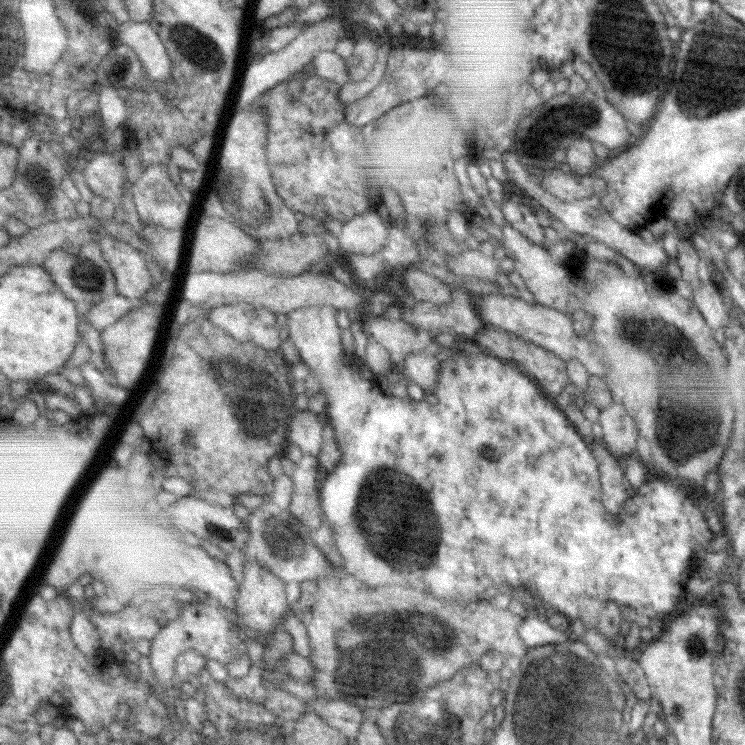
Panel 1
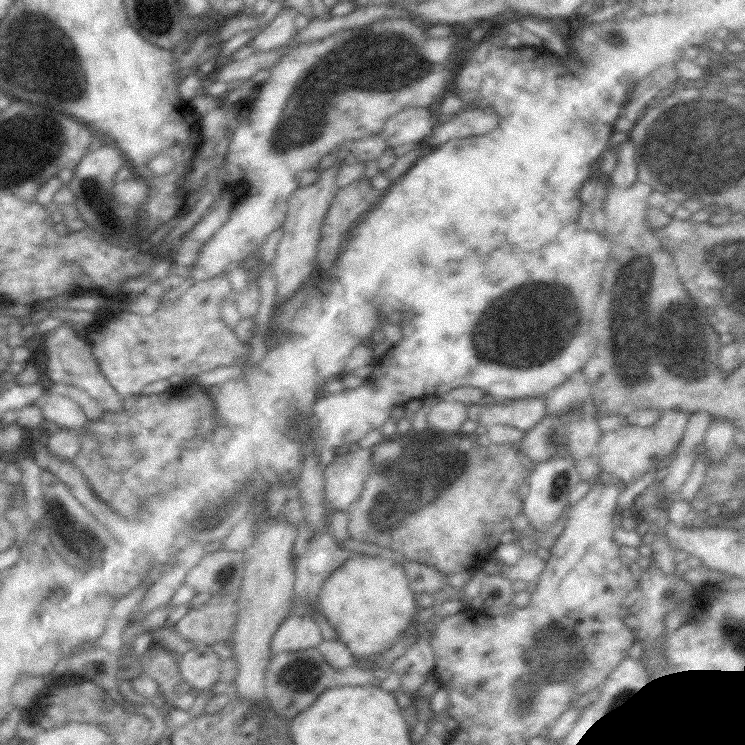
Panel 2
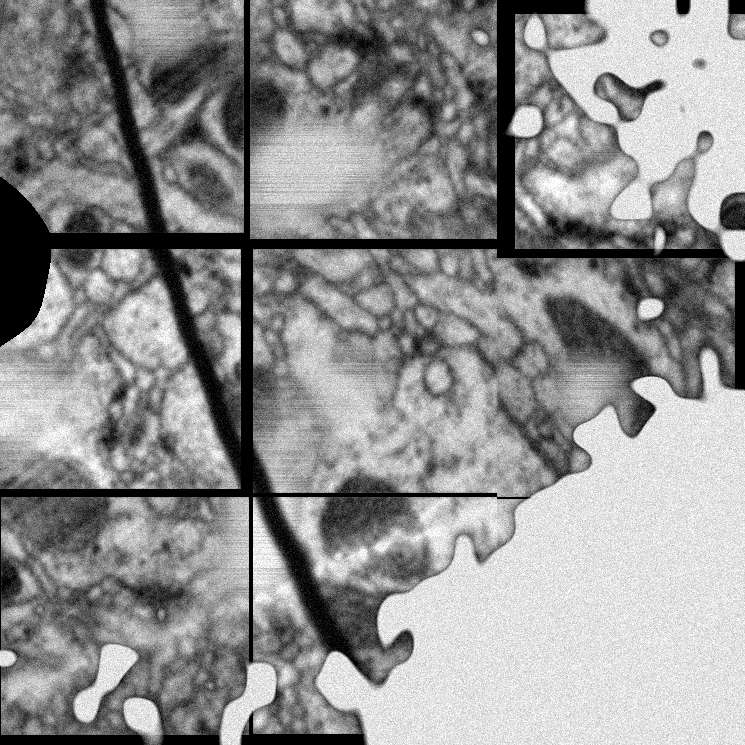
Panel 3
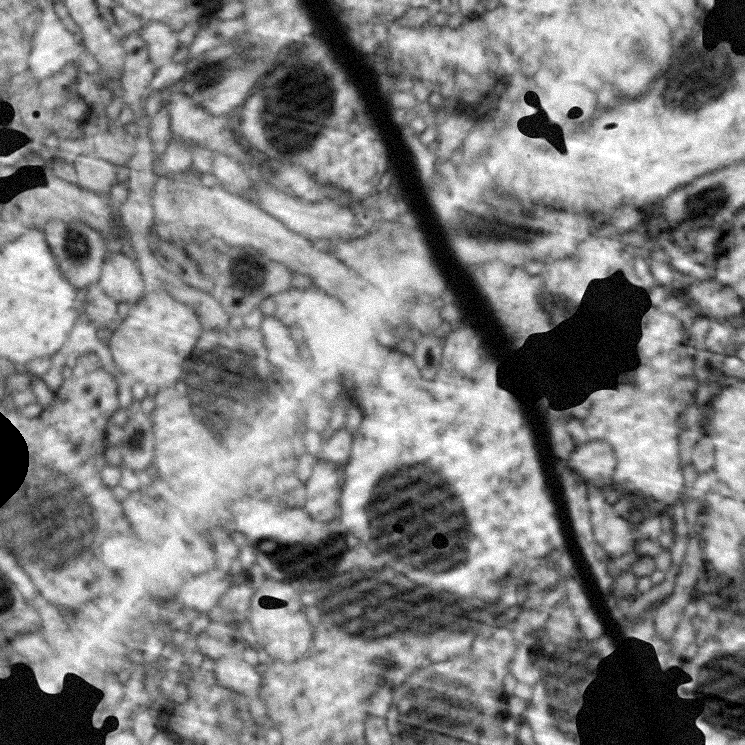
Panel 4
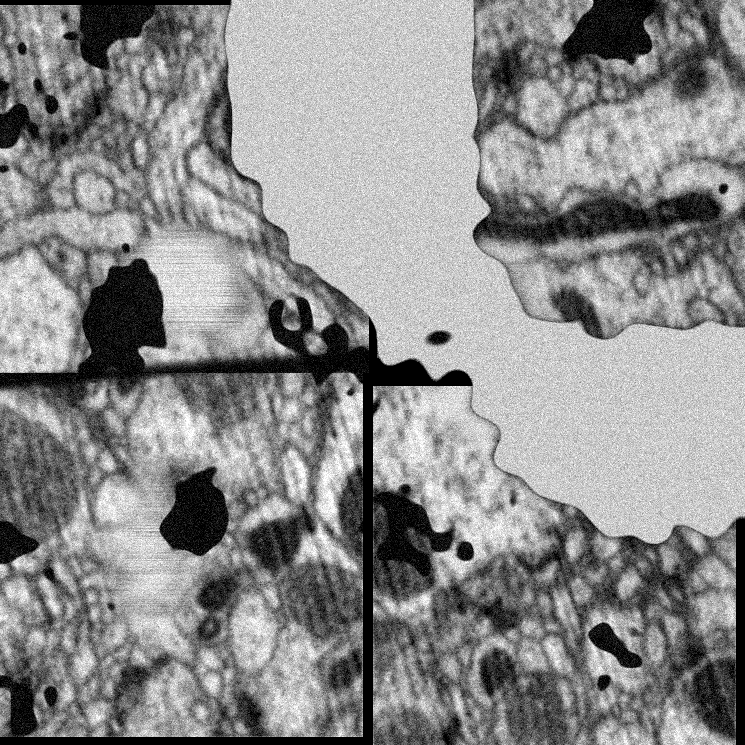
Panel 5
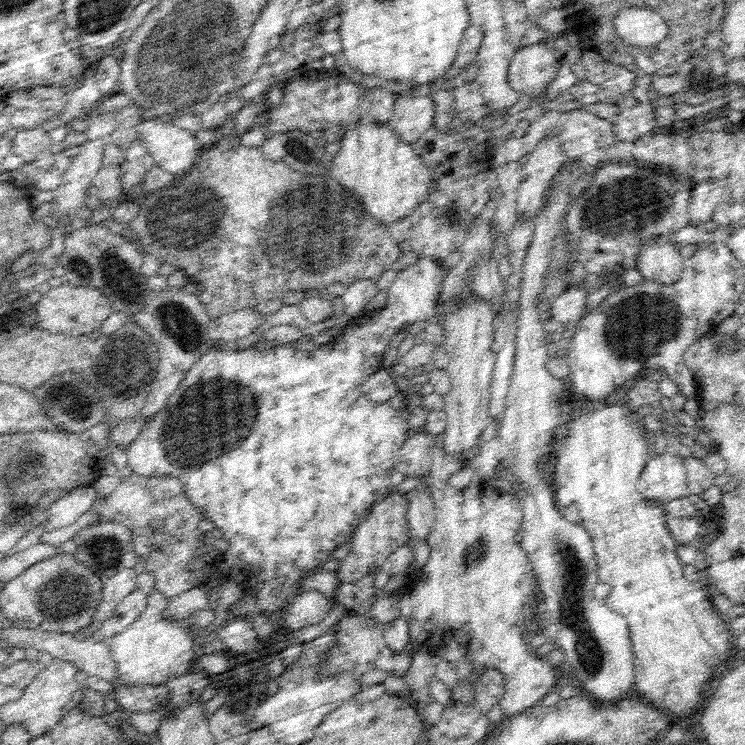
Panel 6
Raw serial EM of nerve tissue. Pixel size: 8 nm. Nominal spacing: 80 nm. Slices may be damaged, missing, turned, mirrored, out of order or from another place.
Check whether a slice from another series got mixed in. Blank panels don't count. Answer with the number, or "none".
none

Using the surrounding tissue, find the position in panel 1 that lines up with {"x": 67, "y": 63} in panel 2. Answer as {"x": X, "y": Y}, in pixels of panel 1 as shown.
{"x": 707, "y": 101}

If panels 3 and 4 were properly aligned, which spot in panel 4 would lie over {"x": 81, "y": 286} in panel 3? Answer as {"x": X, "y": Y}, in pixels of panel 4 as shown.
{"x": 79, "y": 301}

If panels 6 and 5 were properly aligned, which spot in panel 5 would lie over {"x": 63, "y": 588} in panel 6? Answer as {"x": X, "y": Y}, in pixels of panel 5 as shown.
{"x": 525, "y": 718}

